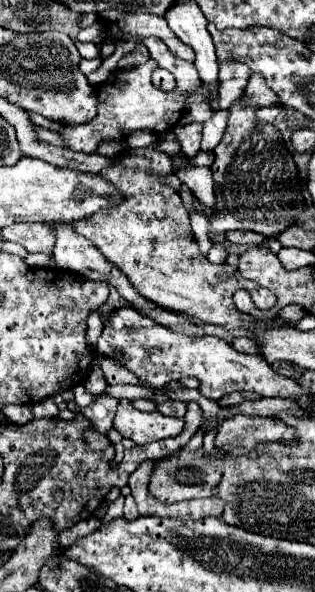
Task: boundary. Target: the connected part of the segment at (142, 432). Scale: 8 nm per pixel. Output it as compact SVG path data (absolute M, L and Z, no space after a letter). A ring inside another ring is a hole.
M129 400L118 404L114 429L124 438L132 439L136 445L146 445L158 439L176 437L184 429L184 419L164 417L159 411L143 412L135 409Z

